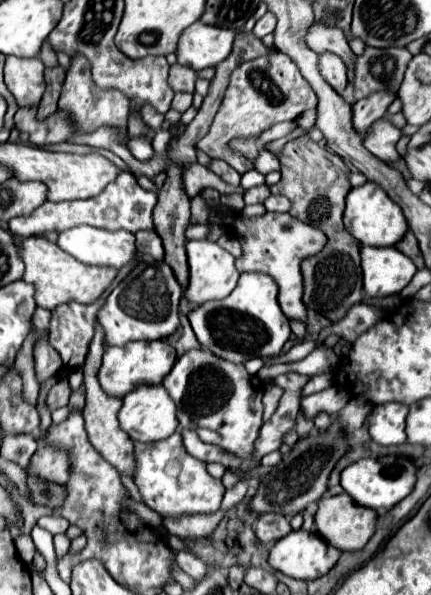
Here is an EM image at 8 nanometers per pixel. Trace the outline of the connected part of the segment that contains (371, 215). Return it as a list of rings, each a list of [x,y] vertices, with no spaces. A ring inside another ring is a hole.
[[[370,181],[360,187],[350,189],[350,193],[346,197],[344,225],[362,245],[374,245],[374,247],[396,245],[408,231],[408,223],[404,219],[402,207],[396,205],[382,187],[378,187],[376,183],[370,183]]]

